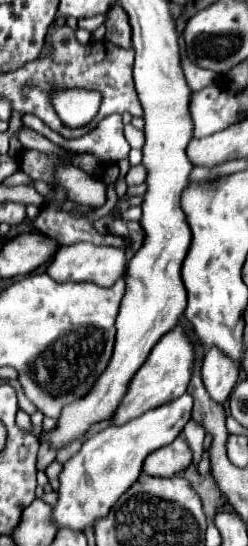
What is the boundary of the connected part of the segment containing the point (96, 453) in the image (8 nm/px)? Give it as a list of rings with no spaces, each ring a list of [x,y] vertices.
[[[183,394],[169,404],[145,412],[137,420],[131,420],[123,426],[109,426],[99,434],[89,436],[83,442],[83,448],[63,464],[59,476],[59,502],[53,508],[57,526],[83,530],[85,526],[93,526],[95,518],[107,516],[109,508],[119,500],[119,496],[125,494],[139,478],[143,460],[151,452],[171,444],[179,436],[179,432],[191,418],[191,406],[191,394]]]

